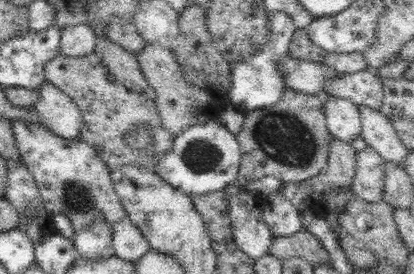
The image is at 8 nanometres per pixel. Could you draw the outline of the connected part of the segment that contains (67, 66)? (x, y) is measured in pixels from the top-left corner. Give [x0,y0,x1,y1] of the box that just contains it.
[43,58,174,171]

